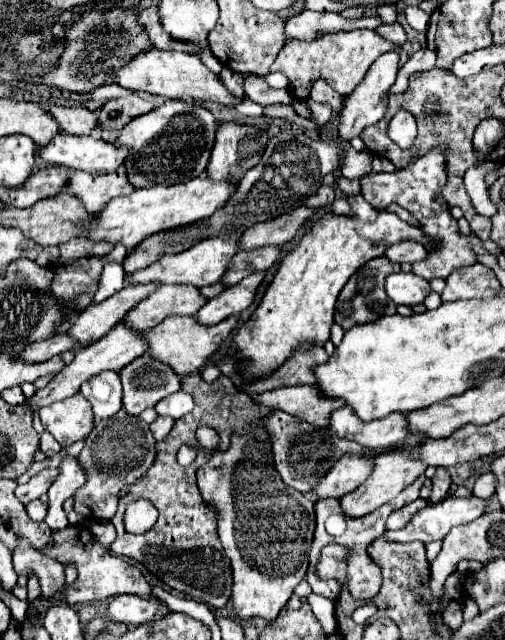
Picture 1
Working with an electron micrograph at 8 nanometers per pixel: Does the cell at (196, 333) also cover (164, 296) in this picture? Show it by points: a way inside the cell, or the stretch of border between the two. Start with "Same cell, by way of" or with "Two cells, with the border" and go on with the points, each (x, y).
Two cells, with the border (144, 332), (153, 329), (153, 327), (156, 327), (157, 325), (159, 325), (159, 323), (162, 323), (167, 317), (170, 316), (195, 316)

